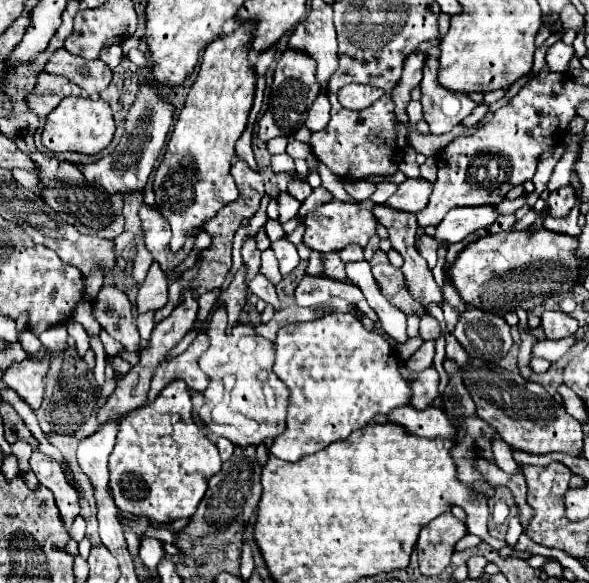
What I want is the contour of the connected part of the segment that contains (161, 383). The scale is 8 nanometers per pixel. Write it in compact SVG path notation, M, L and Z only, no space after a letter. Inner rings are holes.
M202 331L198 333L198 337L190 343L190 347L178 355L172 361L164 361L156 373L152 375L152 383L150 383L150 393L148 393L148 403L152 403L152 399L156 399L156 395L174 379L184 379L188 383L190 389L196 391L204 391L208 385L208 377L200 371L198 367L198 357L208 349L208 335Z

